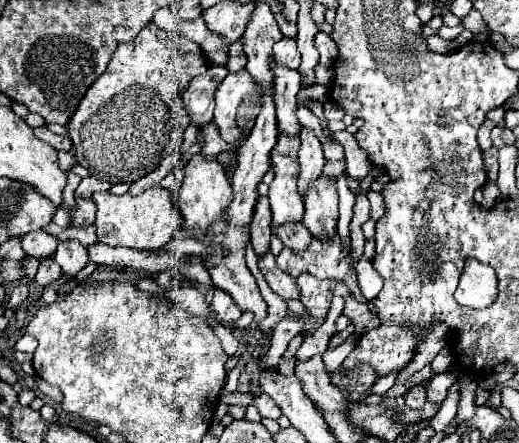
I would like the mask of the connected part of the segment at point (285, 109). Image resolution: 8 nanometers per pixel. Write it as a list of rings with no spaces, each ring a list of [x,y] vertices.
[[[272,63],[276,73],[274,79],[274,101],[276,101],[276,115],[278,115],[278,131],[286,135],[298,135],[302,125],[296,117],[298,111],[298,91],[300,91],[300,73],[288,67],[280,67]]]

